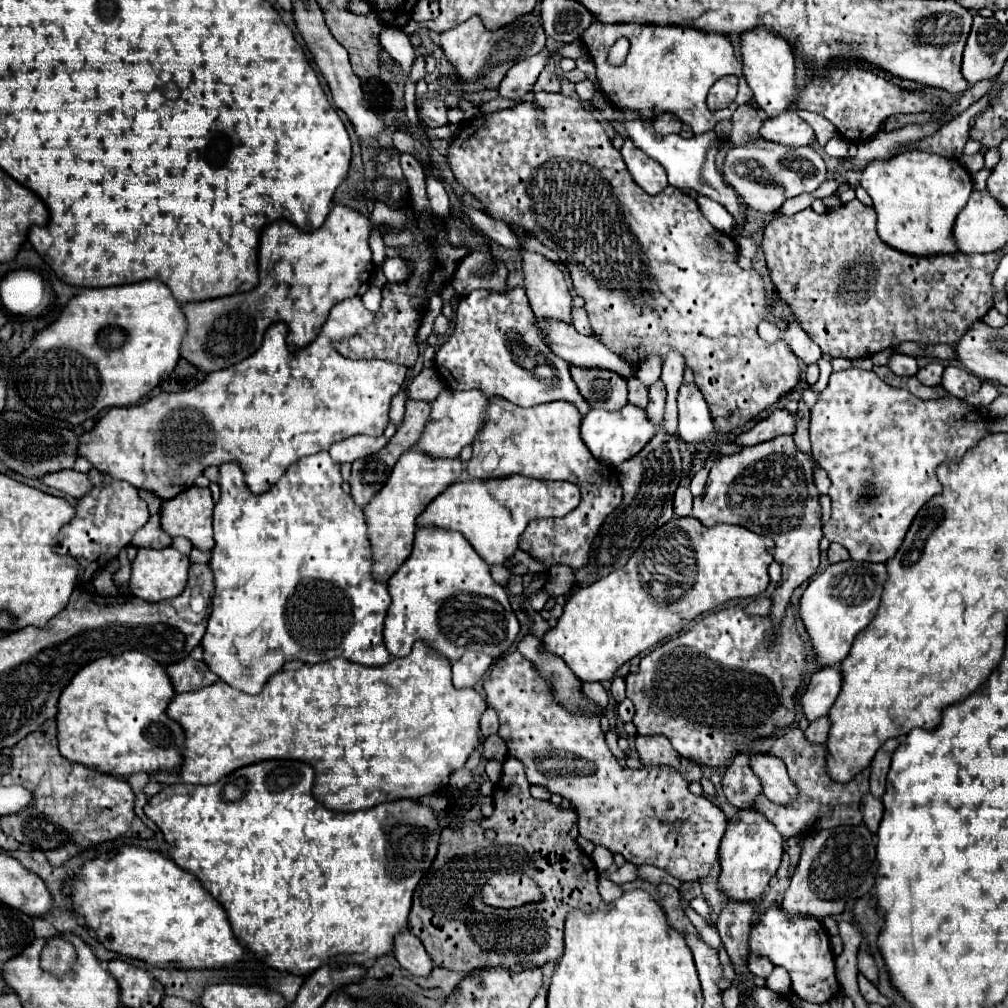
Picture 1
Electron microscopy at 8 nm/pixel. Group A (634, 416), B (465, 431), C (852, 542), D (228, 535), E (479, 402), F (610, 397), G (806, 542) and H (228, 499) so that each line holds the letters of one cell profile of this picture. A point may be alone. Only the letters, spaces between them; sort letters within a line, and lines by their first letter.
A
B E
C
D H
F
G

